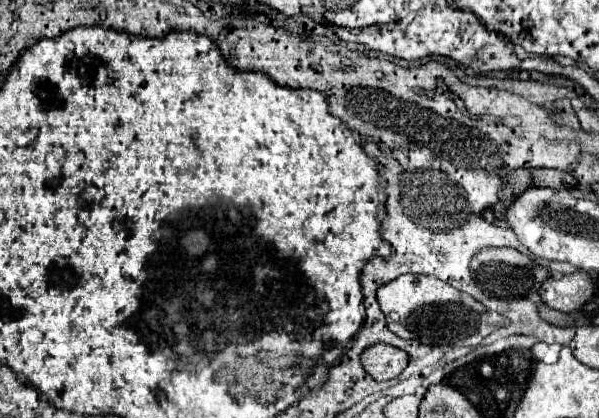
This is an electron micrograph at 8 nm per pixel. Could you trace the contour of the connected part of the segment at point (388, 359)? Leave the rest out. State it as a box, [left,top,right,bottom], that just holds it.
[361,344,409,380]

